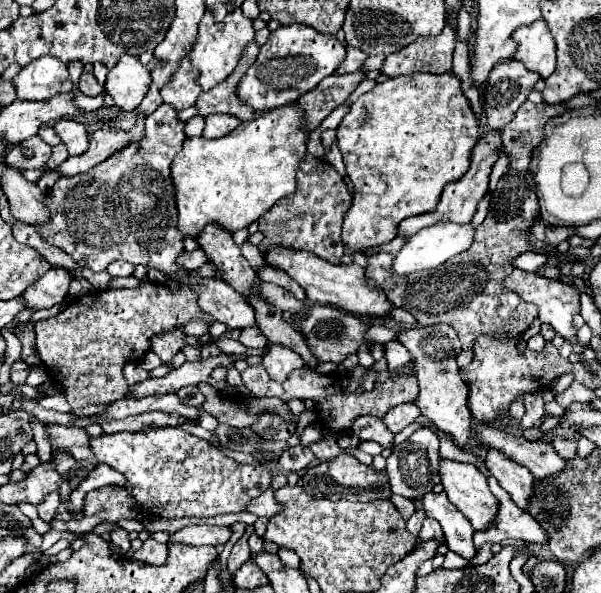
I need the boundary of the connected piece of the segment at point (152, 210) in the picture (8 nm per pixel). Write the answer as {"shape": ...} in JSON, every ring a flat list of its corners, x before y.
{"shape":[[169,105,157,107,147,119,145,119,145,135,137,143,129,143,129,147,123,147,121,151,115,151,109,159,101,161,101,165,73,177,61,177,47,193,45,193,45,203,51,211,51,221,45,227,39,227,37,231,41,237,51,243,61,247,65,253,69,253,81,267,89,267,93,271,103,271,107,269,109,263,121,259,129,261,133,265,149,265,155,267,163,273,179,273,181,283,189,285,201,285,197,289,199,293,199,307,213,315,215,321,225,323,229,329,245,329,245,327,257,327,255,311,237,295,237,291,219,279,201,279,201,277,185,277,185,269,175,265,177,255,183,251,183,235,177,231,177,199,175,199,175,187,173,187,173,177,171,177,171,161,173,157,183,149,187,135,185,135,185,123,177,117,177,111]]}

